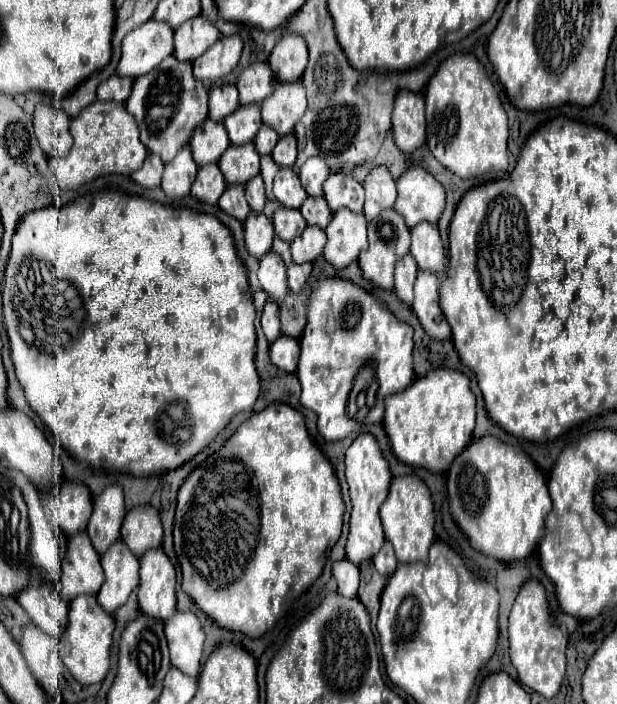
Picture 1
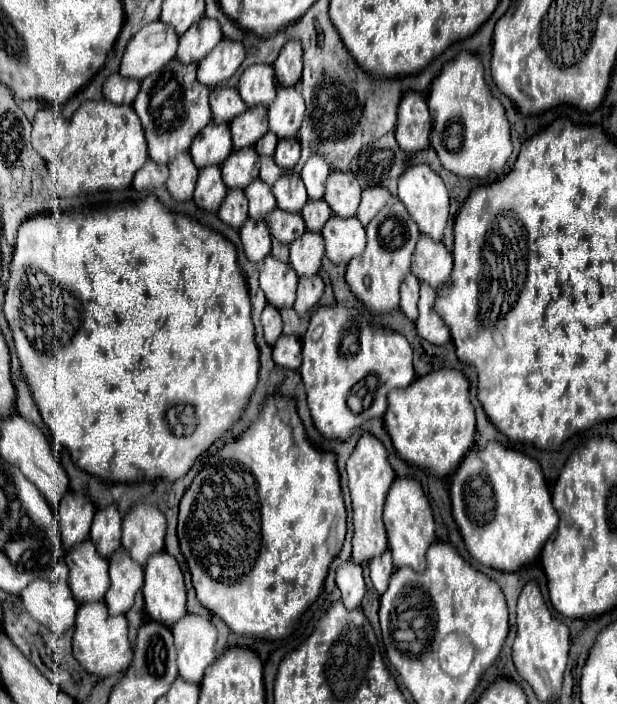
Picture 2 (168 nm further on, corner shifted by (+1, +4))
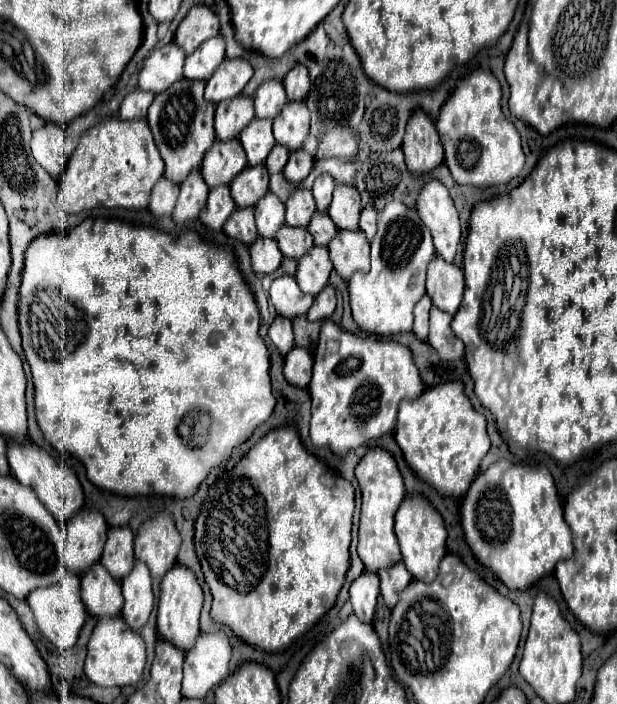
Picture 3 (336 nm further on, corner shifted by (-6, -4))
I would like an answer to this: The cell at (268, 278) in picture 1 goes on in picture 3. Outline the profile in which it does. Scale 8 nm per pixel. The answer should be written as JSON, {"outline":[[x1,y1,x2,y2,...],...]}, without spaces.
{"outline":[[281,276,275,278,269,290,271,302,277,310,279,316,287,316,287,318,297,318,307,314,307,310,313,304,313,296,301,292,301,288,297,286,293,276]]}

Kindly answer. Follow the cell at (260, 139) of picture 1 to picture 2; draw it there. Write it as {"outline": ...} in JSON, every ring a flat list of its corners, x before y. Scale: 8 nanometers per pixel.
{"outline":[[266,132,258,142,256,142,256,150,260,156,272,156,278,144,278,136,274,132]]}

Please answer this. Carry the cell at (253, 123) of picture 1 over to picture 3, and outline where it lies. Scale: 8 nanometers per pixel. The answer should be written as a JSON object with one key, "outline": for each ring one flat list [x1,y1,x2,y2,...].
{"outline":[[251,120,251,124,239,134,239,140,247,152,247,160,251,166,255,164,263,164,263,160,267,158,267,152,271,152,271,148,277,144,271,132,271,120]]}

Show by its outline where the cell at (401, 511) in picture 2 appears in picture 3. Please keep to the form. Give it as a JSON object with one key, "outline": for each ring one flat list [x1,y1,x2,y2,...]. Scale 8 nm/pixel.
{"outline":[[421,496,405,498,395,514,395,534,401,546,405,568,413,574,415,580,433,582,439,574,439,562,447,554,447,548,445,548,447,530,445,530,441,514]]}

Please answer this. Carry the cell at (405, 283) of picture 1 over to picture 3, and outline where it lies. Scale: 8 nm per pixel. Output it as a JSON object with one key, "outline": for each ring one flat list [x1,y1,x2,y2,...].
{"outline":[[423,296,415,306,415,326,413,326,413,332,419,340,427,340,429,336,429,310,431,310,431,300,429,296]]}

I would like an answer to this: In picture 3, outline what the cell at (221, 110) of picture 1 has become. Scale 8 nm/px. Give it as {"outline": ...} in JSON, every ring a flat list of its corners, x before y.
{"outline":[[235,96,231,100,223,100,215,110,215,132,217,140,233,140,239,132,255,118,253,98]]}

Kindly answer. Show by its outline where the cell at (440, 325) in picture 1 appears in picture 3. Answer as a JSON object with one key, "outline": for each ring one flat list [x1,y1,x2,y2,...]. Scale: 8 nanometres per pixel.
{"outline":[[431,308,431,332,429,332,429,344,437,350,437,354,443,360,459,360,463,358,463,342,453,334,451,330,451,320,453,316,439,310]]}

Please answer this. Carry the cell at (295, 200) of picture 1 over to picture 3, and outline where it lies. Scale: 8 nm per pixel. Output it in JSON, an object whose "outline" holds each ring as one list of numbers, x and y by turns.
{"outline":[[295,190,291,198,285,202,287,206,287,224,289,226,307,226,311,222,311,216,315,214,315,200,309,190]]}

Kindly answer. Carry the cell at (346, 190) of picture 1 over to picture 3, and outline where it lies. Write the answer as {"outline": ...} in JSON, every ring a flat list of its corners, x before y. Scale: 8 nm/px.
{"outline":[[337,184,333,192,333,202,329,206,329,216,335,220,341,230,357,230,359,228,359,212,361,212,361,196,353,186]]}

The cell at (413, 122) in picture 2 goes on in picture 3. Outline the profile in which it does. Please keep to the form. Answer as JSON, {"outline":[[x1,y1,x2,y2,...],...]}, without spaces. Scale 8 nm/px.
{"outline":[[423,110,413,112,407,124,401,150,405,154,407,170,413,172,415,176,427,174,443,162,445,154,443,154,443,146,441,146,435,122]]}

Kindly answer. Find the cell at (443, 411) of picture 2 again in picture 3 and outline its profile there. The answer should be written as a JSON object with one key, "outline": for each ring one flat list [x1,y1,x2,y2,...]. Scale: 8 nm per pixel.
{"outline":[[461,382,427,388,419,398,403,400,403,404,399,404,395,440,411,470,447,498,463,498,467,494,479,472,481,458,489,450,485,416,473,410]]}

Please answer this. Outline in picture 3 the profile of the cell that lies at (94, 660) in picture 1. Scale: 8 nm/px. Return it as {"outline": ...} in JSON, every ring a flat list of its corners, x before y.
{"outline":[[123,618,115,620,99,620,93,628,93,634,87,644,87,658,85,658,85,674,97,686,127,686,135,684,143,678,145,672,145,642,143,638,127,628]]}

